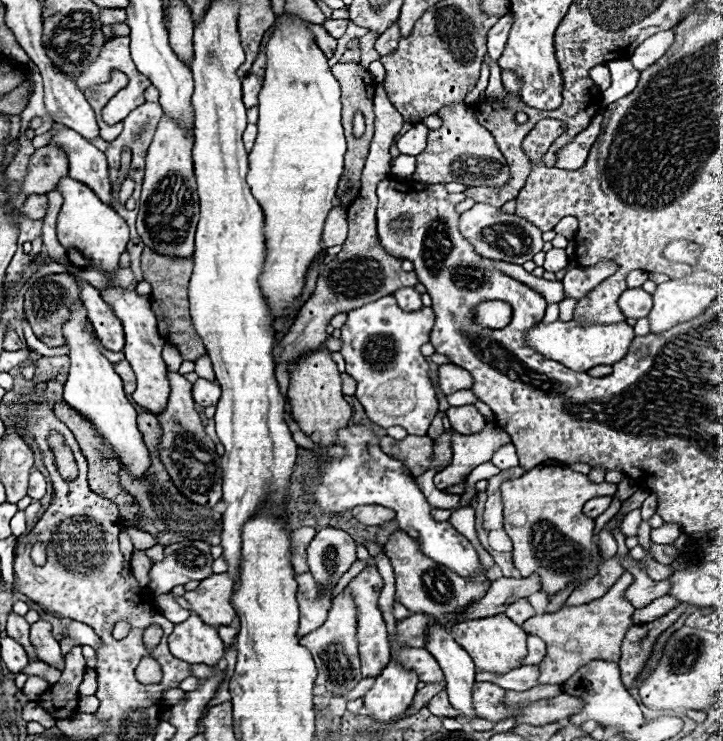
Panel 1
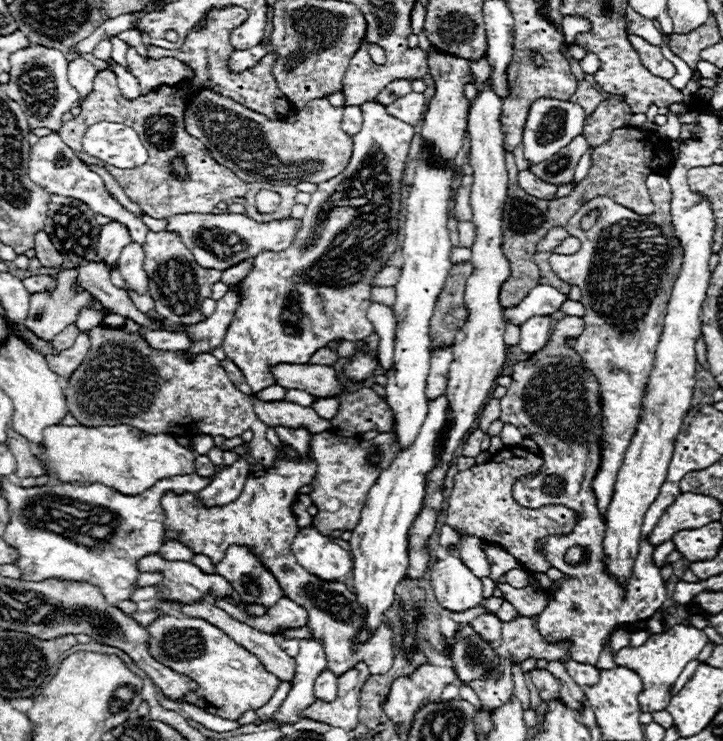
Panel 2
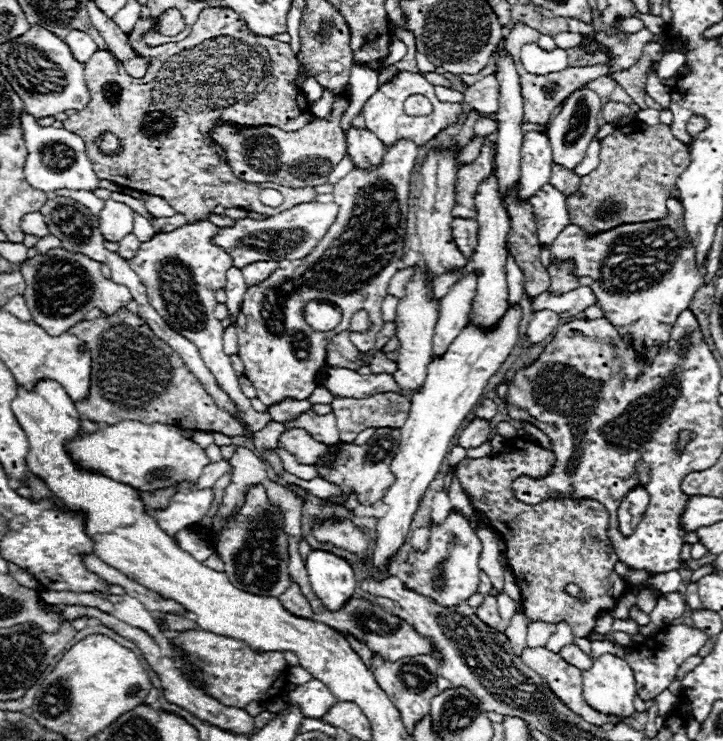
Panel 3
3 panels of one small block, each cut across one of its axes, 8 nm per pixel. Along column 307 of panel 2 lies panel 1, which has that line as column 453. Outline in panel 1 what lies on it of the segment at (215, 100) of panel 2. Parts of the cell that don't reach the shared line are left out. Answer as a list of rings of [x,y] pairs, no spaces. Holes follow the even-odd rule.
[[[454,104],[440,110],[442,126],[438,130],[428,132],[428,146],[424,152],[416,156],[418,166],[412,174],[412,180],[420,184],[446,184],[460,182],[464,186],[492,186],[502,188],[510,180],[510,170],[506,158],[496,146],[496,140],[486,128],[474,122],[474,114],[470,114],[470,106]]]

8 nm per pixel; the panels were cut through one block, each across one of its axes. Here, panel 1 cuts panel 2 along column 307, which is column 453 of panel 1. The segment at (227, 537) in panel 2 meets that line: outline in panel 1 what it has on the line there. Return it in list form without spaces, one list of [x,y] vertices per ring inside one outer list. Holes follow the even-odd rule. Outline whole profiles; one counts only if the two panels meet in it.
[[[486,424],[484,430],[476,432],[476,434],[470,434],[470,436],[462,436],[454,430],[450,430],[450,436],[452,436],[452,462],[450,466],[446,466],[442,472],[438,472],[434,476],[434,484],[436,486],[454,486],[454,484],[462,484],[466,482],[468,474],[482,462],[488,462],[492,458],[492,454],[504,446],[504,444],[510,444],[510,436],[504,432],[504,430],[498,430],[496,424]],[[402,532],[390,536],[390,562],[396,578],[396,602],[404,604],[410,612],[448,614],[450,610],[464,610],[470,602],[474,602],[474,598],[486,594],[490,586],[490,580],[486,576],[478,576],[476,580],[470,580],[430,560],[420,550],[420,544]]]

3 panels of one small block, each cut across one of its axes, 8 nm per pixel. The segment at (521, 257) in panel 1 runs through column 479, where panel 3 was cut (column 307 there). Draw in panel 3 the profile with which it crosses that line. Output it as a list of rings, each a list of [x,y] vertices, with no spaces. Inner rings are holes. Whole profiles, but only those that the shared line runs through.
[[[308,202],[298,204],[282,214],[270,216],[266,220],[254,220],[254,218],[238,218],[232,228],[220,228],[218,234],[212,238],[216,246],[228,250],[232,254],[232,266],[242,268],[248,266],[248,262],[256,262],[260,258],[276,258],[280,260],[300,260],[304,258],[326,234],[328,226],[336,220],[336,204],[328,202]]]

